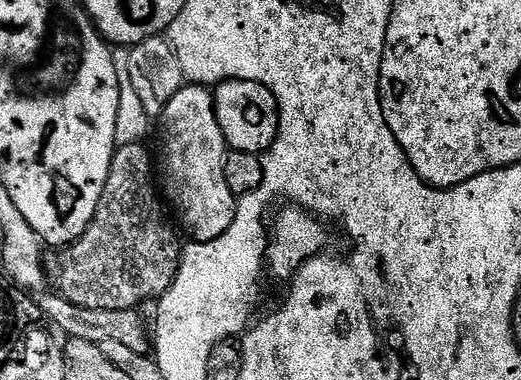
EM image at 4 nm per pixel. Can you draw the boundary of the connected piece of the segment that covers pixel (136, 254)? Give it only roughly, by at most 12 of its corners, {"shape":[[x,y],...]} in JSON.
{"shape":[[142,142],[115,151],[56,288],[134,310],[178,274],[180,241]]}

